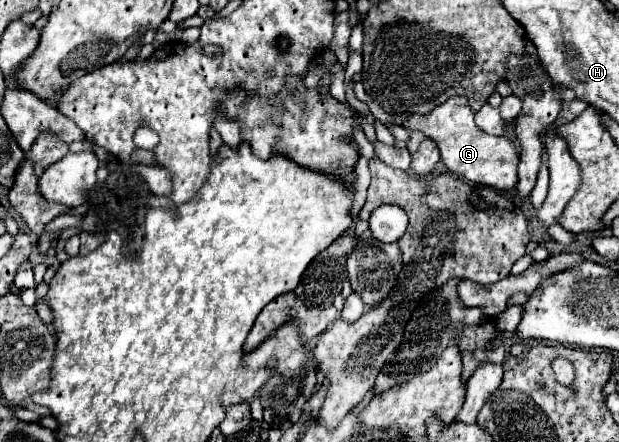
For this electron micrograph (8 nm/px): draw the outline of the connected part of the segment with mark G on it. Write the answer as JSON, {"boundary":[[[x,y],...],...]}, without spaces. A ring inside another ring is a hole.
{"boundary":[[[454,96],[428,114],[414,114],[404,122],[404,126],[420,130],[428,138],[432,138],[440,146],[444,166],[462,180],[468,180],[470,184],[482,184],[500,192],[514,190],[514,186],[518,184],[516,168],[520,154],[516,144],[506,136],[482,134],[482,130],[478,130],[474,122],[474,110],[470,110],[466,98]]]}

